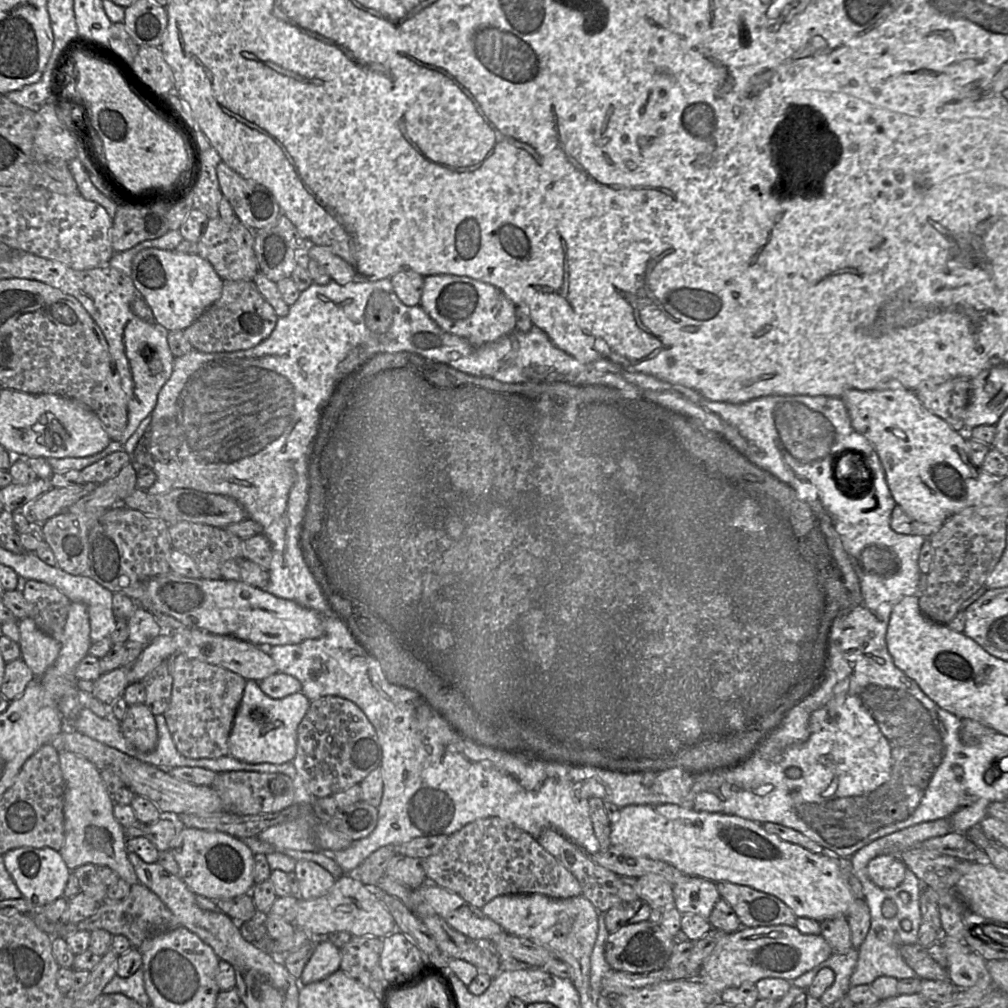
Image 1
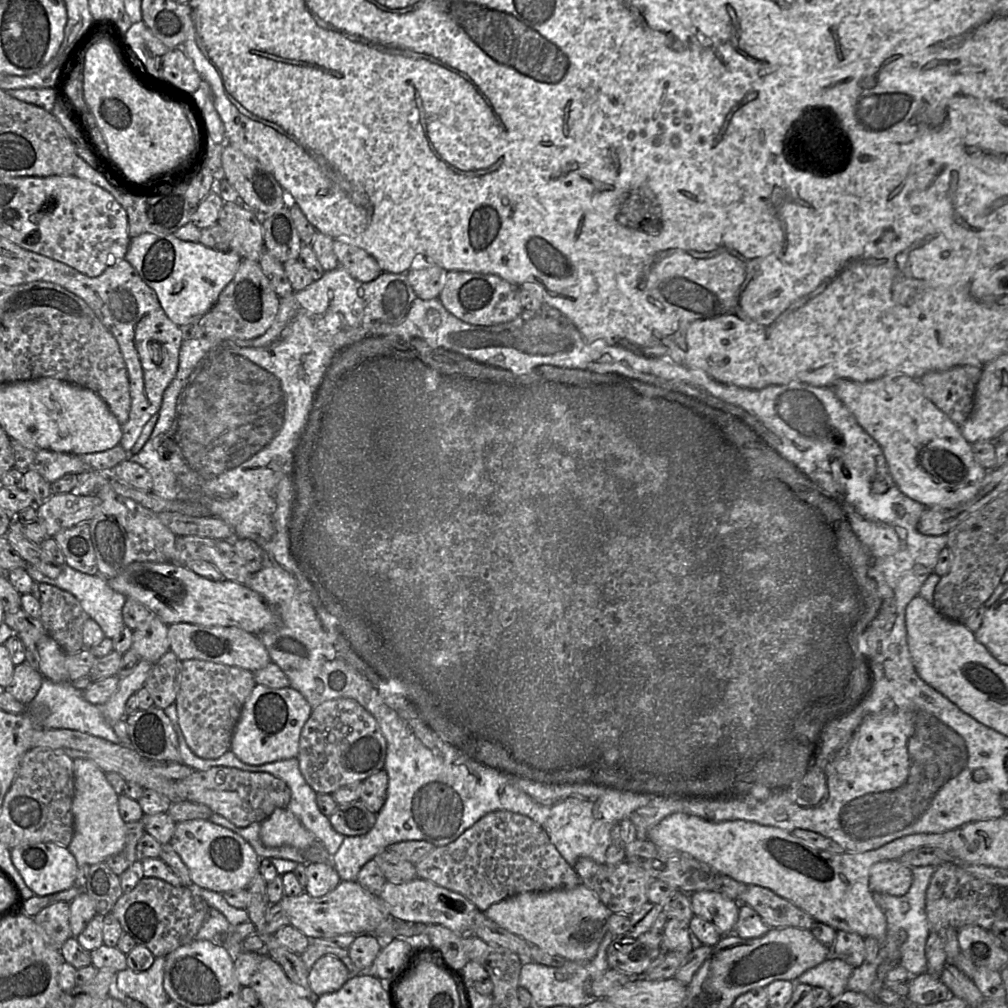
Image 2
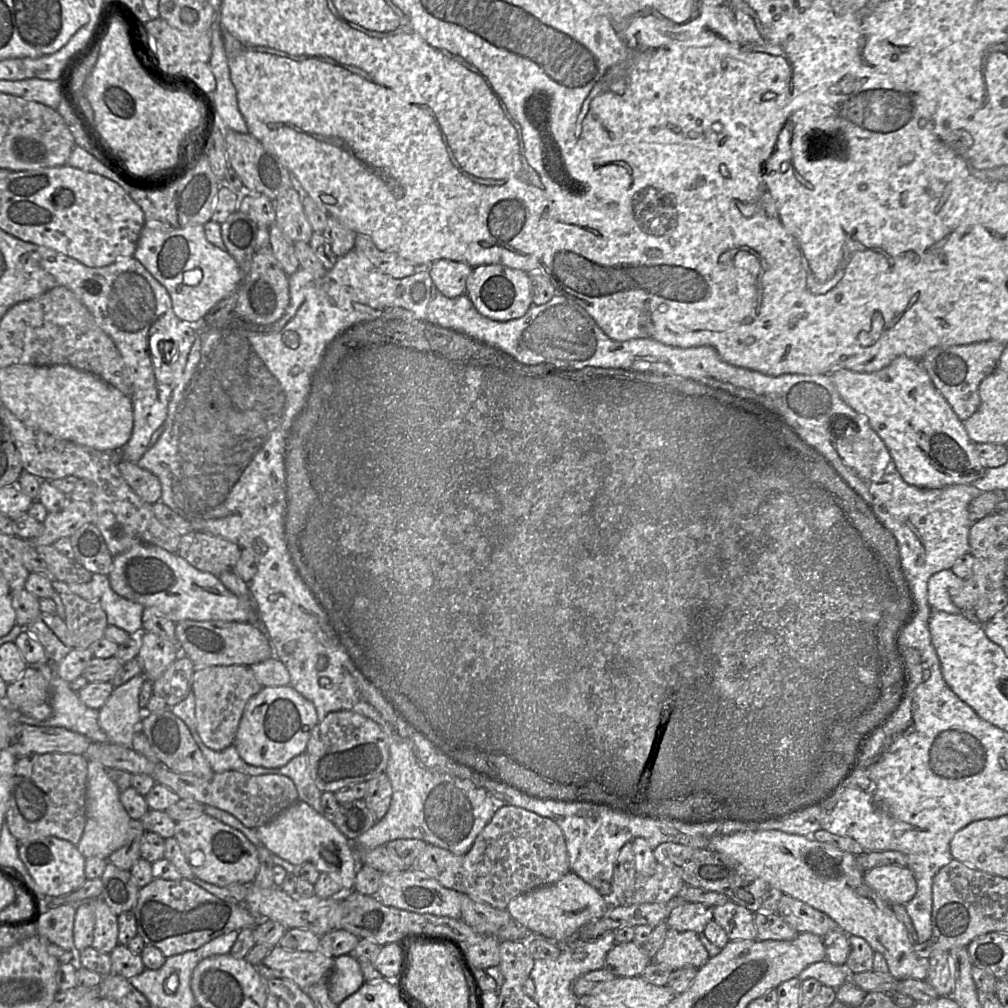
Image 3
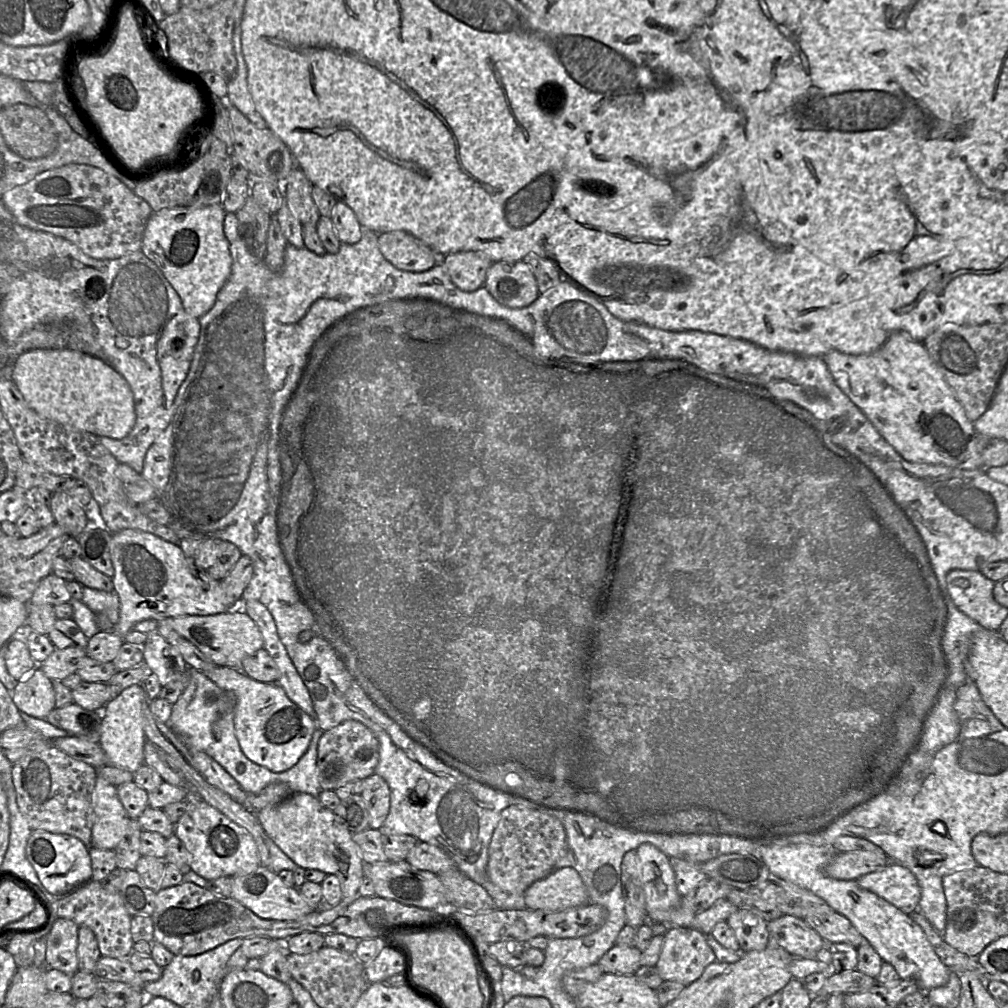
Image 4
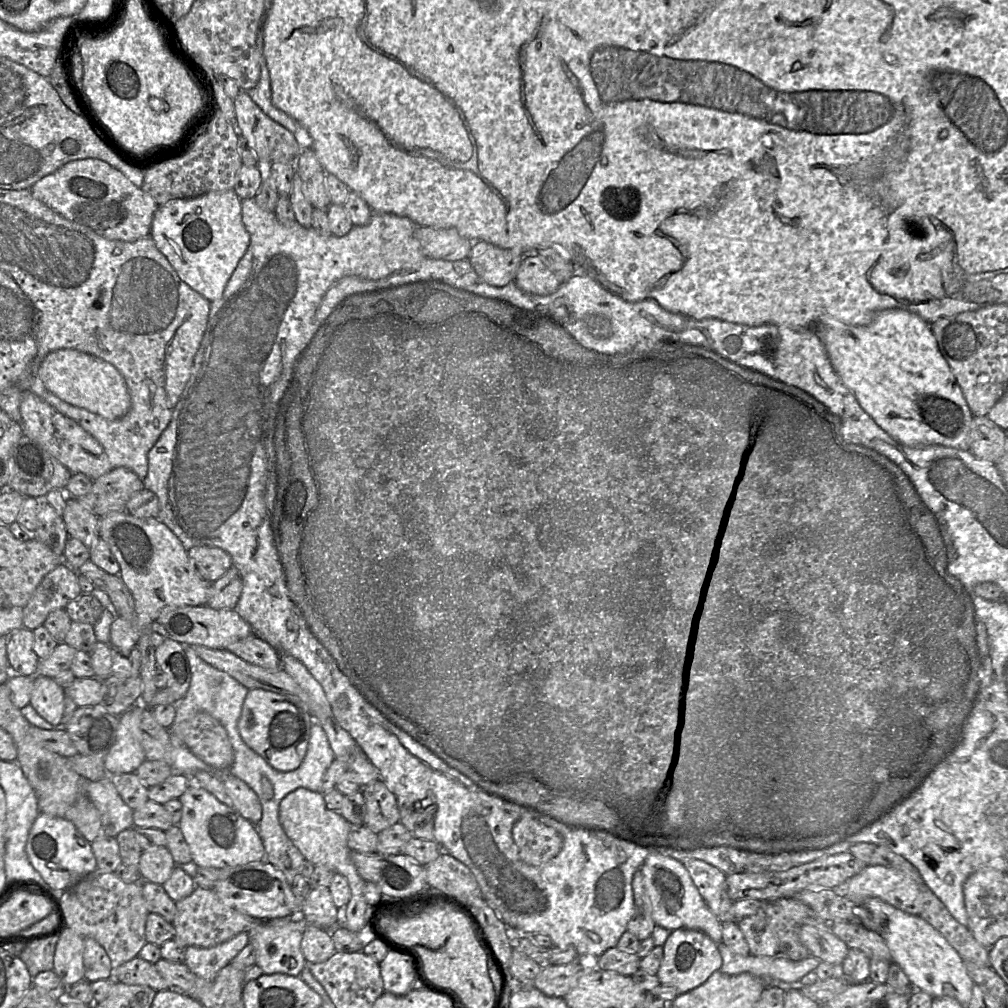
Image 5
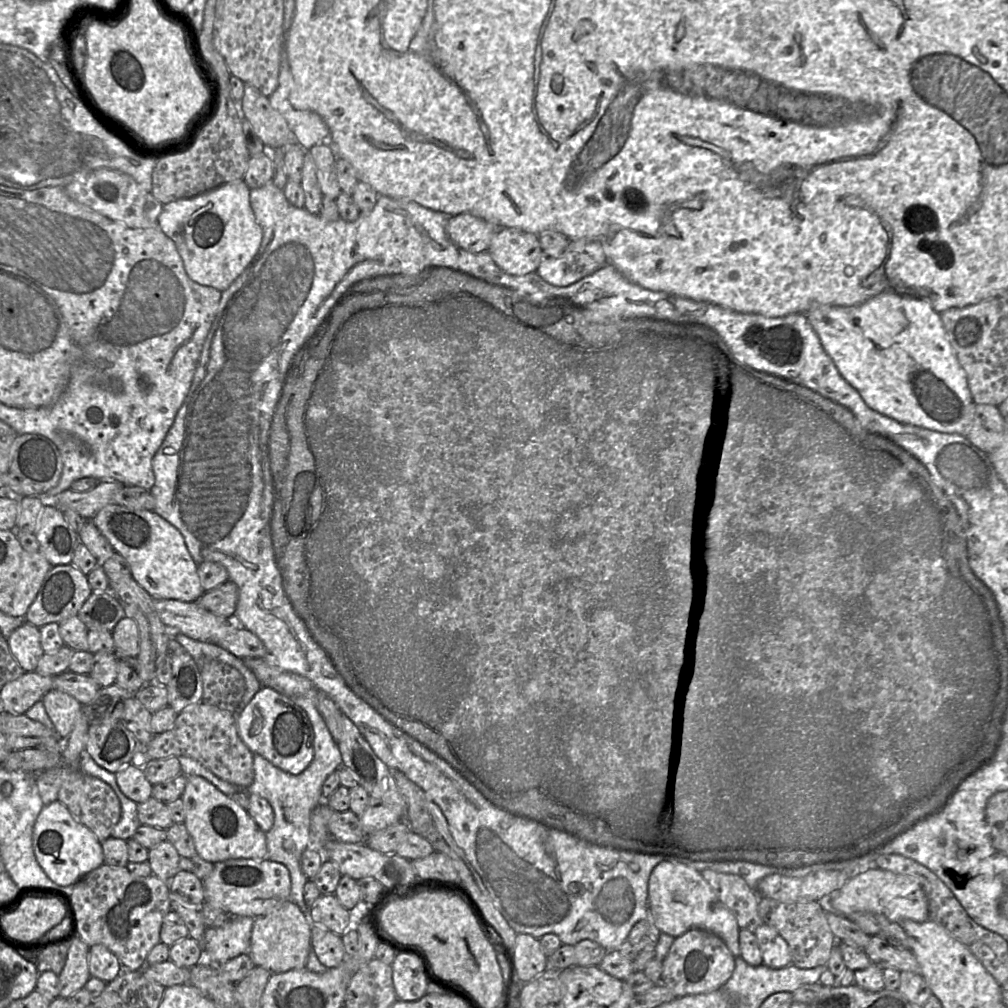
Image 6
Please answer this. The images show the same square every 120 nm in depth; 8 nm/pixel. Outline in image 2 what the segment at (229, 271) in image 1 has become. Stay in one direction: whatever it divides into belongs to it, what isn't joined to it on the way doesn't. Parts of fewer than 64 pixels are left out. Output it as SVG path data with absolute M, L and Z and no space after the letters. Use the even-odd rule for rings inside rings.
M240 202L224 203L217 224L229 235L230 251L238 253L242 260L259 261L264 251L263 221L251 209Z

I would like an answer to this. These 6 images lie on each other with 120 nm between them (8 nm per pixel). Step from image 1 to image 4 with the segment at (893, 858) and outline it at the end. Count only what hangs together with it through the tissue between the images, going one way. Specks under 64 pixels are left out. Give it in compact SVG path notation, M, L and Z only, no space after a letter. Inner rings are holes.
M892 863L863 875L857 879L857 883L907 915L917 911L921 898L920 886L915 875L900 863Z

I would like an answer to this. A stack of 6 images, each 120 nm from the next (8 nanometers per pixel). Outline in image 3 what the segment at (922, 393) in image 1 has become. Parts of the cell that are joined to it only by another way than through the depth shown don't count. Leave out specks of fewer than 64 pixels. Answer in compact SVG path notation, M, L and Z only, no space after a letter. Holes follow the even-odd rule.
M994 340L967 345L941 345L926 351L918 361L928 373L935 388L958 418L964 422L978 409L980 405L979 386L995 369L1005 346Z

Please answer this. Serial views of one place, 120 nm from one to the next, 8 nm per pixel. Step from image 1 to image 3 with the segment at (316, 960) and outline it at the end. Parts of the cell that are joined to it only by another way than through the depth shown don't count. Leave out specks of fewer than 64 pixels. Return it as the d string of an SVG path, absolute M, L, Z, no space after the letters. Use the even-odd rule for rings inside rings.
M352 955L334 958L334 965L327 980L329 997L340 1004L365 983L358 960Z

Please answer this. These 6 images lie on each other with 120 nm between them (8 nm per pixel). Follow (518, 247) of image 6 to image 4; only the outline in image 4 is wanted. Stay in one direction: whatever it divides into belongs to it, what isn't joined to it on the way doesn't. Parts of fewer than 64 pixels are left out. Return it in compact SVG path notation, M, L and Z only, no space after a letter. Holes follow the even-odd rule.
M465 251L444 256L439 265L446 268L458 289L472 292L484 287L492 261L480 252Z

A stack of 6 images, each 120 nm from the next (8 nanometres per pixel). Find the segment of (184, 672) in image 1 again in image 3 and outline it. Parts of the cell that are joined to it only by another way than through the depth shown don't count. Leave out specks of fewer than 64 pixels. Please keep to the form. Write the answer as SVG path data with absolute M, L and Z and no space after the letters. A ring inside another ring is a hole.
M218 665L195 669L191 691L195 697L197 731L208 748L221 751L234 743L246 703L261 688L249 666Z

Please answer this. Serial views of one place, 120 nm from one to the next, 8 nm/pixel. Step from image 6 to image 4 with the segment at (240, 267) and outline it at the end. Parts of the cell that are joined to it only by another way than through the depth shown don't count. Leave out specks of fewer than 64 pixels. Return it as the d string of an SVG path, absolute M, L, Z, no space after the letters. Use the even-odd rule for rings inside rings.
M221 204L178 207L153 212L146 223L141 251L154 262L180 297L184 310L200 318L215 304L233 265L224 234L226 211Z

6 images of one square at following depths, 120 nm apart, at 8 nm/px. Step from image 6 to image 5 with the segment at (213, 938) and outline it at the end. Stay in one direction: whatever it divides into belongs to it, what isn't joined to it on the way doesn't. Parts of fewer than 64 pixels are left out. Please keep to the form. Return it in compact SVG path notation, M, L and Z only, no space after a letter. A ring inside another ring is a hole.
M241 932L230 940L210 948L186 948L184 964L196 976L213 980L218 972L249 943L248 932Z

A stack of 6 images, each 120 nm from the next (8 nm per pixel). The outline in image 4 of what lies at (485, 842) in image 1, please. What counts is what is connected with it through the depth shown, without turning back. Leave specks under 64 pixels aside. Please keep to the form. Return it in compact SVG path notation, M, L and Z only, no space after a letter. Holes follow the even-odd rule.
M511 805L502 810L499 823L493 832L487 874L502 890L524 893L534 882L554 872L556 863L566 853L566 832L557 818L538 810ZM421 841L409 851L406 861L416 869L434 874L457 868L454 861L443 850Z

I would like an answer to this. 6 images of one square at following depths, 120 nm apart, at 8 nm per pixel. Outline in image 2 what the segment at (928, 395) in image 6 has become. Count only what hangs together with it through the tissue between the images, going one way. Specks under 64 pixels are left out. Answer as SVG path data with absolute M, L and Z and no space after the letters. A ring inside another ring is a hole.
M894 373L868 382L842 379L832 388L879 444L895 484L907 497L927 508L951 509L977 493L989 471L975 460L959 426L925 397L919 380Z

